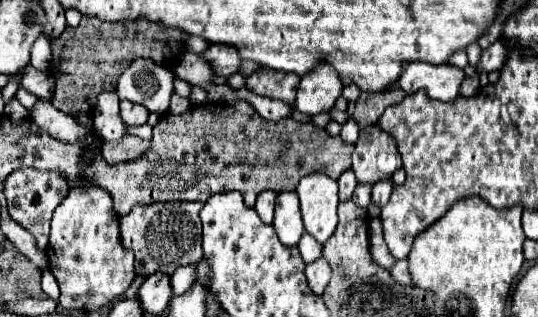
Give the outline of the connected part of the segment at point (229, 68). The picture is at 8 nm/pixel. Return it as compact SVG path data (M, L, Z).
M210 44L208 50L202 54L202 58L210 64L214 74L218 76L230 76L238 72L238 64L240 64L238 50L230 50L230 46Z

